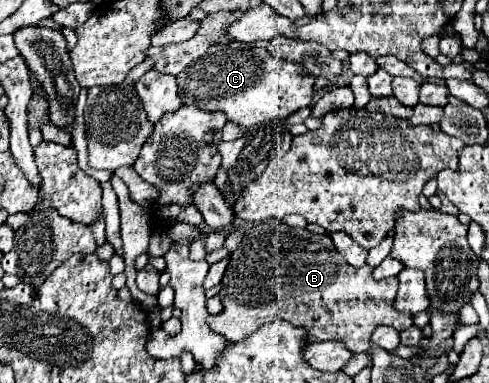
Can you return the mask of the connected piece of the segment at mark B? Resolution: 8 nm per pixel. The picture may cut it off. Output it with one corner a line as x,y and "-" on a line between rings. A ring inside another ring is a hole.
265,221
259,225
253,225
247,229
243,241
231,255
229,267
225,271
225,289
219,293
223,297
223,311
217,315
207,317
207,325
213,333
223,335
227,341
235,343
243,337
255,333
261,325
287,319
295,325
303,325
309,333
309,341
343,341
351,351
363,353
369,347
369,339
373,329
379,325
395,327
397,331
403,331
413,325
411,315
401,315
393,307
393,299
397,293
397,277
375,281
371,277
371,267
351,267
335,253
335,247
331,243
329,235
315,235
307,229
293,229
285,225
283,221

